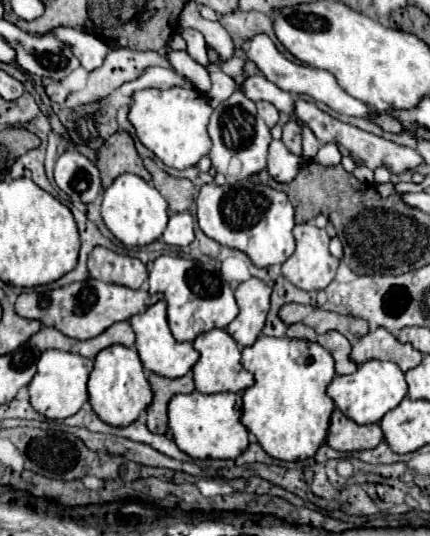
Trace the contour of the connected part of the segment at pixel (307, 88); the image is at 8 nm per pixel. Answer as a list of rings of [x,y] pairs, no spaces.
[[[258,34],[254,36],[254,40],[250,40],[244,48],[244,56],[248,62],[254,62],[256,68],[270,80],[274,82],[278,88],[290,92],[292,96],[300,96],[300,94],[306,94],[310,98],[314,98],[316,102],[324,102],[328,104],[330,108],[342,112],[342,114],[348,114],[348,116],[360,116],[360,118],[370,118],[370,114],[374,112],[368,104],[348,96],[336,82],[336,78],[326,72],[326,70],[320,70],[320,68],[314,68],[314,66],[308,66],[308,64],[296,64],[288,58],[284,58],[278,48],[274,46],[274,42],[266,36],[266,34]]]

